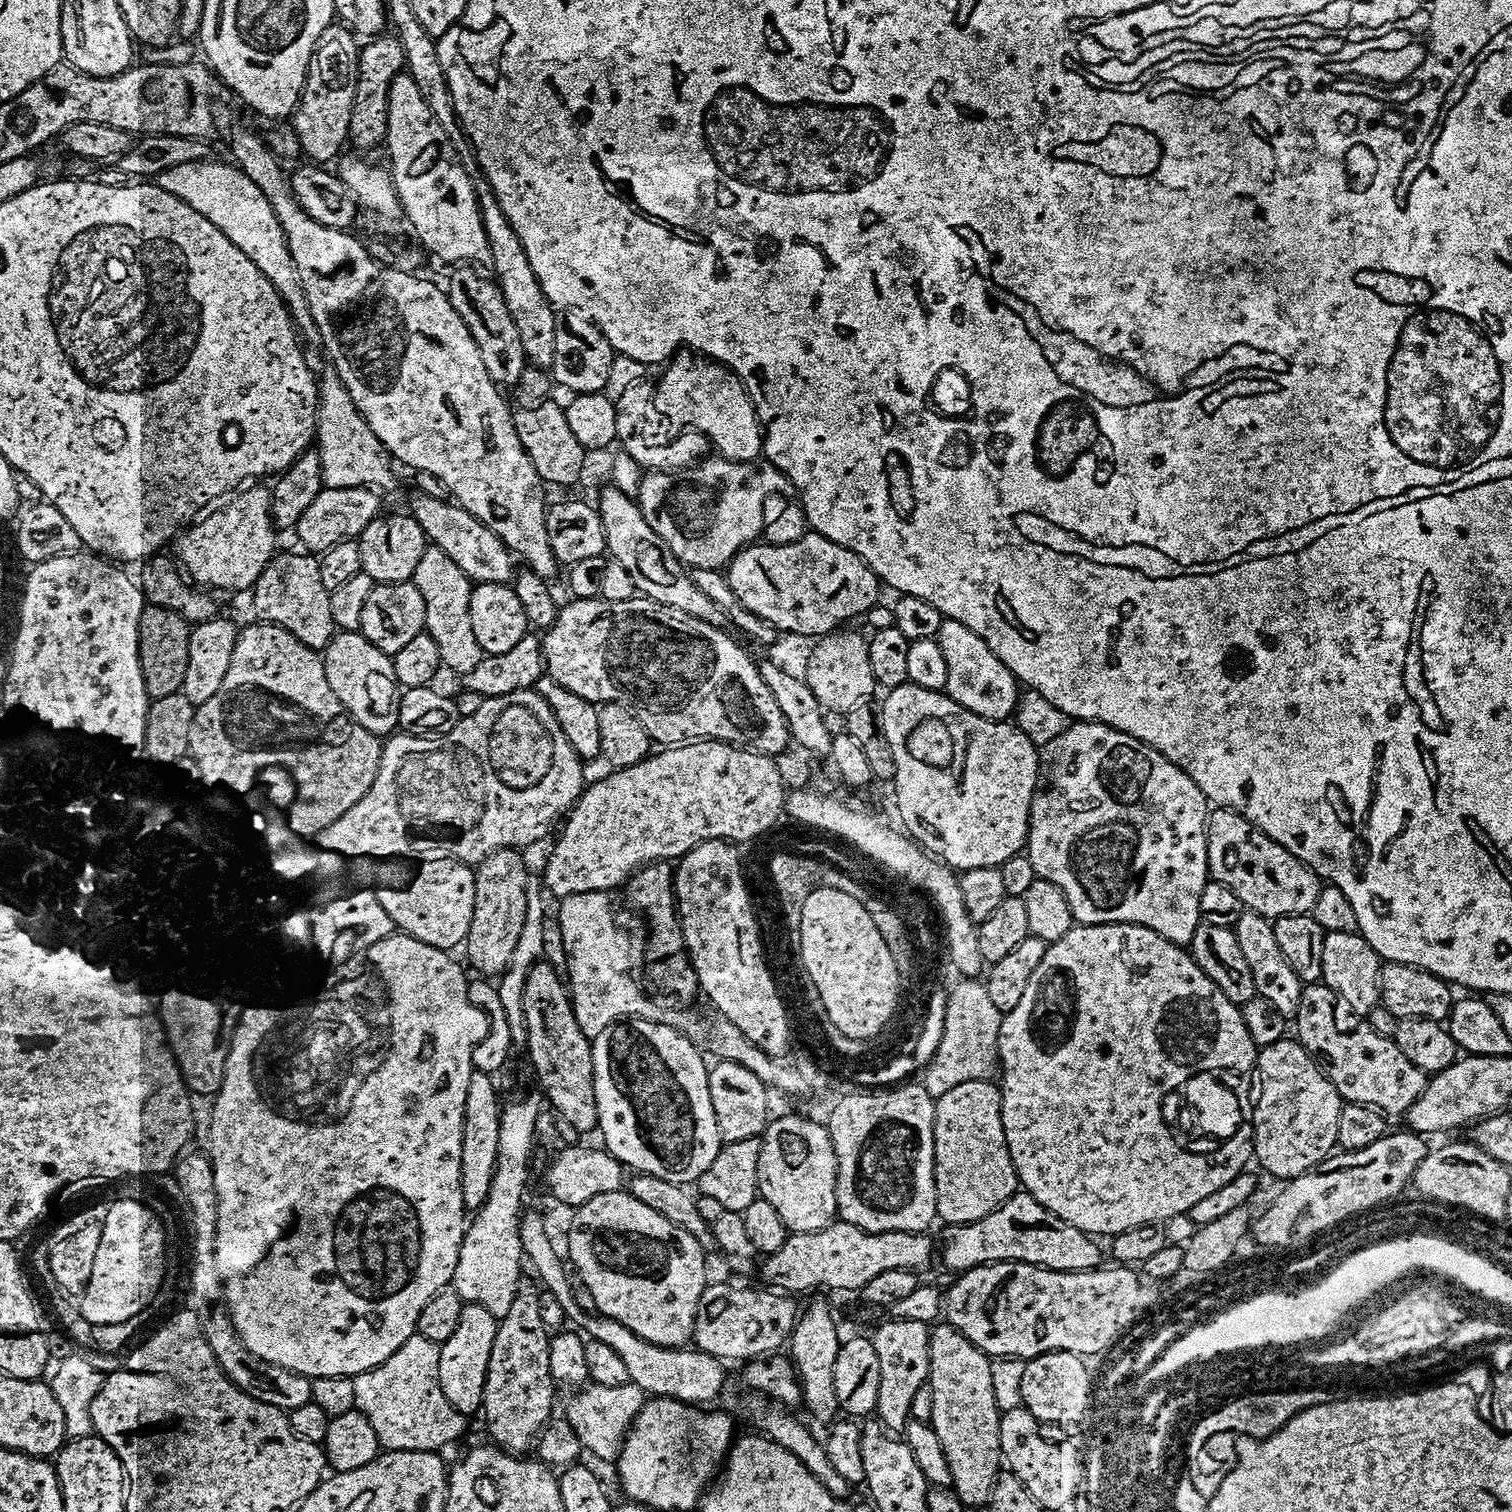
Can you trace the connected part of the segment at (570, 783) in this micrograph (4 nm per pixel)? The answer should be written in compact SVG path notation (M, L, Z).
M561 755L550 764L550 774L542 778L542 784L532 790L526 790L522 794L506 790L502 792L502 796L494 792L484 796L482 808L472 822L472 834L464 836L462 840L452 834L452 860L475 866L499 848L524 850L527 844L542 839L547 834L548 827L555 822L556 816L563 817L571 809L586 784L584 768L580 765L583 764L581 757L567 755Z

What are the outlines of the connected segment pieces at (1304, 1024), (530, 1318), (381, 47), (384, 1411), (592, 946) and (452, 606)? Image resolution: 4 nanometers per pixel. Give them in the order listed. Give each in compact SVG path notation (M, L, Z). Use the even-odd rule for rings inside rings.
M1323 982L1305 985L1294 1023L1298 1026L1299 1043L1311 1053L1318 1064L1322 1065L1324 1075L1336 1088L1341 1101L1350 1104L1369 1104L1395 1118L1399 1112L1400 1115L1407 1113L1408 1108L1414 1106L1414 1102L1423 1094L1426 1083L1425 1072L1414 1066L1414 1062L1410 1062L1410 1058L1406 1058L1402 1050L1398 1050L1395 1039L1375 1032L1365 1017L1350 1010L1350 1002L1346 1002L1346 998L1334 994L1334 990L1330 990Z
M522 1274L516 1280L516 1292L507 1312L499 1319L497 1332L489 1353L482 1392L481 1411L484 1414L486 1428L497 1447L513 1454L522 1454L547 1425L552 1414L552 1400L556 1390L552 1376L549 1373L548 1329L540 1320L538 1311L538 1296L541 1292L537 1279L528 1274Z
M384 34L359 49L356 69L356 89L350 110L350 126L347 143L356 148L376 148L388 138L388 94L394 78L401 75L405 67L404 51L399 39Z
M414 1334L386 1362L352 1377L354 1382L355 1411L364 1415L366 1422L374 1428L376 1441L381 1449L390 1452L436 1452L443 1444L452 1444L466 1430L467 1417L455 1410L439 1390L436 1380L438 1346L418 1334Z
M609 891L572 892L559 901L555 918L559 922L567 970L569 997L576 1022L583 1034L592 1039L606 1026L625 1019L661 1021L661 1010L649 995L644 996L637 982L624 969L627 936L615 928Z
M428 546L422 558L418 558L418 566L410 582L418 590L424 604L423 631L432 639L434 646L438 646L441 665L445 669L453 668L456 672L472 672L475 668L477 671L482 664L482 653L474 642L474 634L468 622L468 599L473 590L469 579L442 549Z

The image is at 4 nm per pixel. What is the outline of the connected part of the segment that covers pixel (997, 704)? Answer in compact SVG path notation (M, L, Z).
M947 618L941 619L934 639L939 642L942 658L946 660L944 692L947 696L982 718L1007 721L1016 710L1018 681L1012 671L992 653L990 646L986 646L986 642L982 642L974 630L962 626L962 622Z

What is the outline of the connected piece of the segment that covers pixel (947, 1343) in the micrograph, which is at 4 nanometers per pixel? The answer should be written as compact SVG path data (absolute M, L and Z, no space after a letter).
M947 1322L940 1323L928 1334L930 1366L927 1384L934 1390L934 1414L930 1423L938 1434L938 1442L942 1442L942 1450L946 1450L946 1462L952 1471L951 1487L957 1498L968 1505L969 1509L983 1509L991 1500L992 1487L996 1485L996 1477L1002 1471L1002 1413L994 1402L990 1360L957 1328Z

